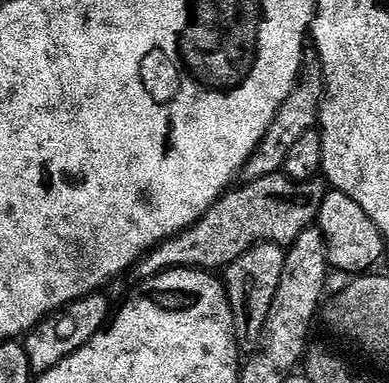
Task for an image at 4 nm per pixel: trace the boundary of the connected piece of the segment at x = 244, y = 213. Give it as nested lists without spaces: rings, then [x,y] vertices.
[[[281,172],[253,178],[244,185],[248,186],[241,190],[229,189],[193,226],[149,250],[134,267],[137,279],[147,280],[165,274],[167,270],[220,272],[234,264],[238,256],[263,242],[274,242],[287,248],[302,236],[304,230],[317,225],[326,197],[323,181],[295,182]]]

